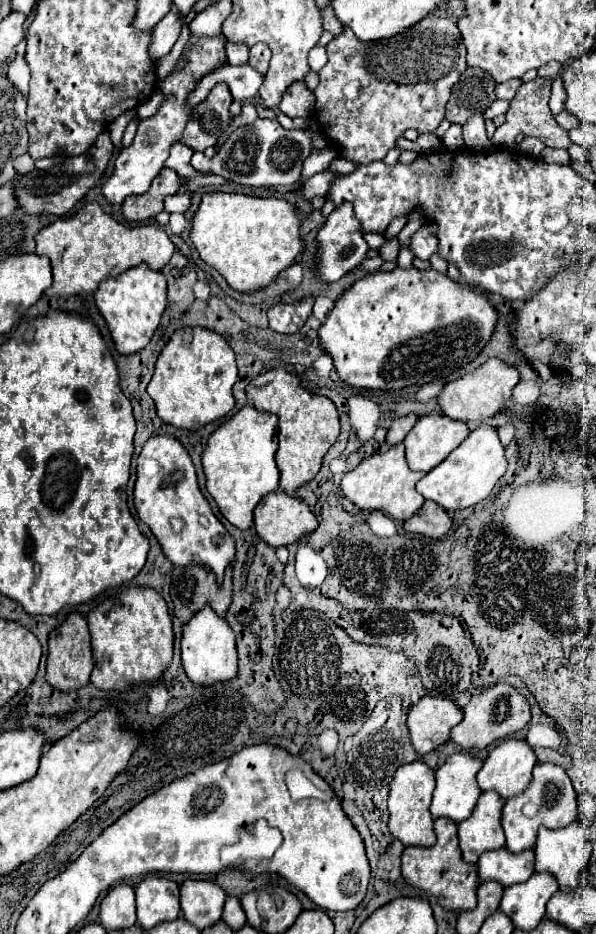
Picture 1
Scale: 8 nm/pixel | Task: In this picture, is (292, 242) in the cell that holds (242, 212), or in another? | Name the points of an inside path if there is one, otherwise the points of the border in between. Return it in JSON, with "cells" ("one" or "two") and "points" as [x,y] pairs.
{"cells":"one","points":[[280,231]]}

